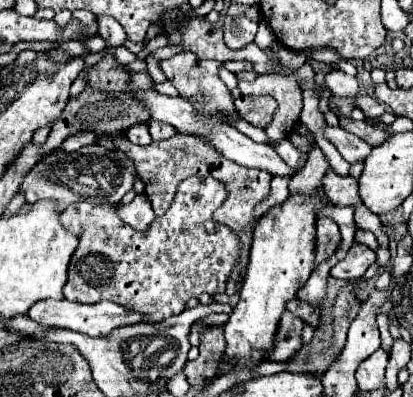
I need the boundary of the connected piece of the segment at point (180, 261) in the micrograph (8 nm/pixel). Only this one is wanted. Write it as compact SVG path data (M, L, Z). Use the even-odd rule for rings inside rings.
M210 176L186 178L178 186L168 212L154 220L148 232L126 226L110 206L70 204L60 214L60 222L78 236L80 244L70 260L66 300L80 304L112 300L126 310L144 314L148 322L160 322L182 312L190 298L204 292L222 294L240 250L238 236L212 220L212 212L224 200L226 188L222 182Z

